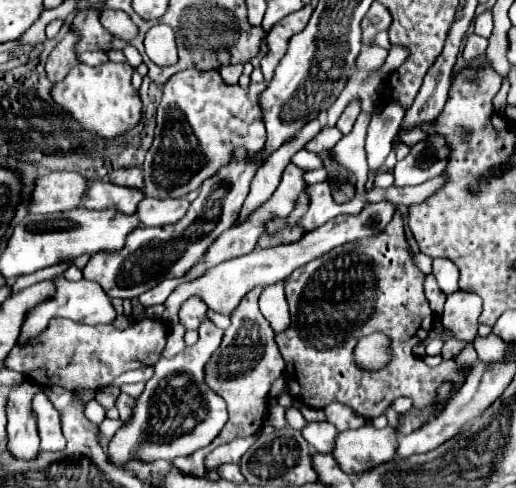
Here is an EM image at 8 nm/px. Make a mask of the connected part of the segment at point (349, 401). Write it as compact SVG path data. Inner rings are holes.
M401 211L395 213L393 221L385 227L381 235L365 237L357 243L339 245L337 249L325 253L325 257L319 257L317 261L311 261L301 269L293 271L285 279L285 295L289 303L291 325L287 331L275 337L279 351L285 359L285 381L291 397L303 401L313 409L323 409L329 403L337 401L349 405L361 417L379 417L397 397L409 397L413 405L433 405L433 401L437 401L437 389L445 381L453 381L455 395L461 383L465 383L465 377L461 377L461 371L455 365L455 361L442 361L433 368L425 365L425 361L415 357L411 351L419 339L427 339L435 319L425 299L423 283L425 275L413 261L409 243L405 239ZM375 331L381 331L391 337L393 359L385 369L377 373L363 373L353 363L353 347L357 345L357 339Z

